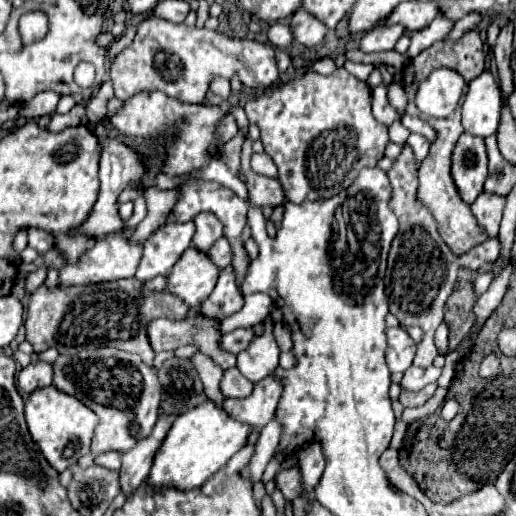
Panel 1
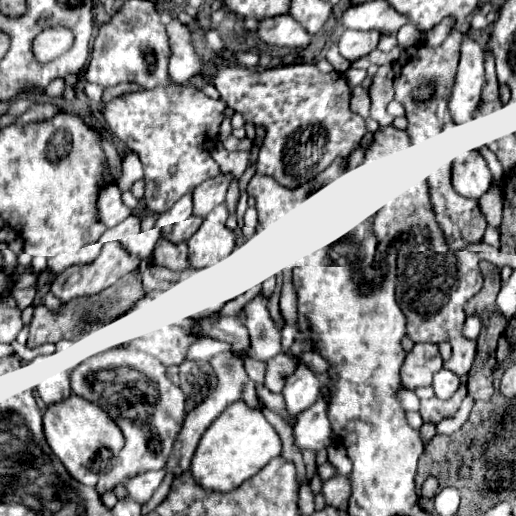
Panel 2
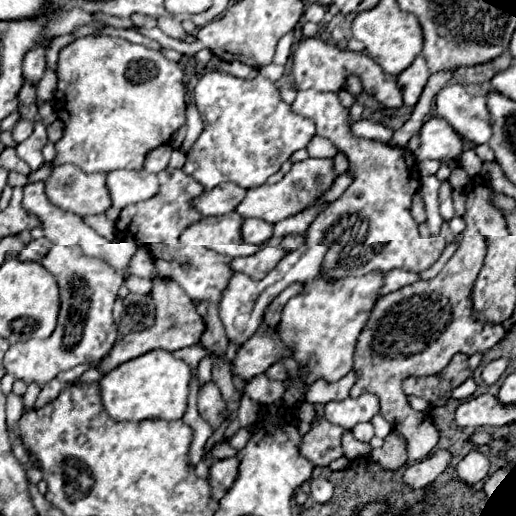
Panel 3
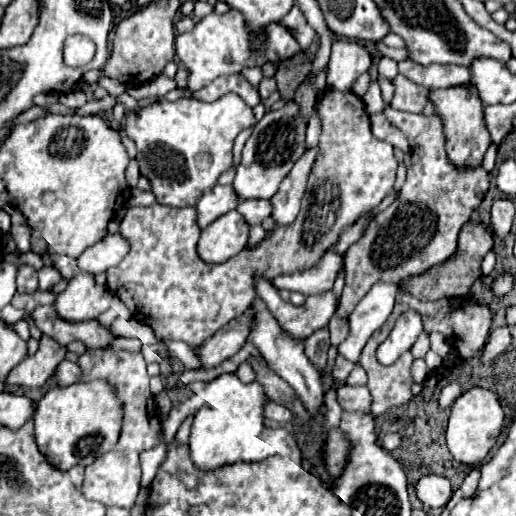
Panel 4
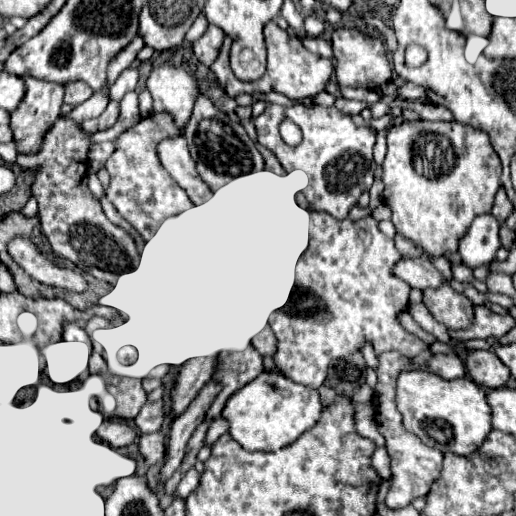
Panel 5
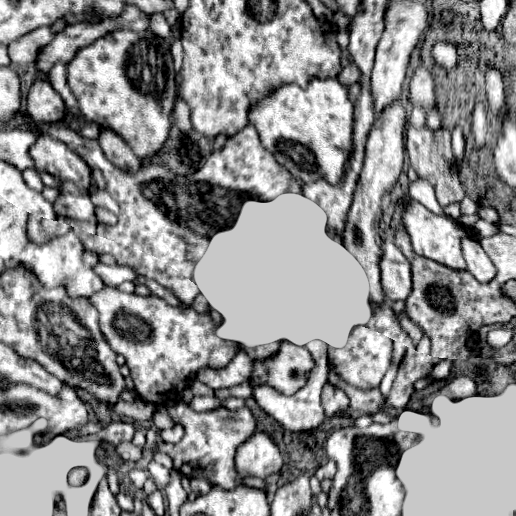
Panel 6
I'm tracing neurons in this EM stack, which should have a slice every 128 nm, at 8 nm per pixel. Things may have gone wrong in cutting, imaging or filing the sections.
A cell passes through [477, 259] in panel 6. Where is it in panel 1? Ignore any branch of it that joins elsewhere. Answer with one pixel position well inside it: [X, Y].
[416, 378]

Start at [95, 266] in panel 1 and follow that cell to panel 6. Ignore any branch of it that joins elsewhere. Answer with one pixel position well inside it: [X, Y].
[54, 156]

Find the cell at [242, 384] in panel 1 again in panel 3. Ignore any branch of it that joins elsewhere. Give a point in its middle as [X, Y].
[211, 404]

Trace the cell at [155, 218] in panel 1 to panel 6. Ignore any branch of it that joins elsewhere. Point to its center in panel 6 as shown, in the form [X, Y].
[67, 204]

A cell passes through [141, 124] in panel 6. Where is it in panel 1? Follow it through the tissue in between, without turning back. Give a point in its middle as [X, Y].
[61, 426]

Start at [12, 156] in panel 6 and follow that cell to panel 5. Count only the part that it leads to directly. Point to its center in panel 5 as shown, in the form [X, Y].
[491, 325]

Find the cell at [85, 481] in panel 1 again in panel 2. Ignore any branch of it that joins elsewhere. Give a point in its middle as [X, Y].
[129, 513]

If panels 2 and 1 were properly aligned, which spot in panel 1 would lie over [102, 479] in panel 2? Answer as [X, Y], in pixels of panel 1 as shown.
[79, 463]

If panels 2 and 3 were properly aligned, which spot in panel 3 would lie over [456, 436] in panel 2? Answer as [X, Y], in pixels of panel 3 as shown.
[345, 484]

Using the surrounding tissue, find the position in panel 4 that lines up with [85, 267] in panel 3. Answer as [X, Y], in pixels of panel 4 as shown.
[112, 367]

